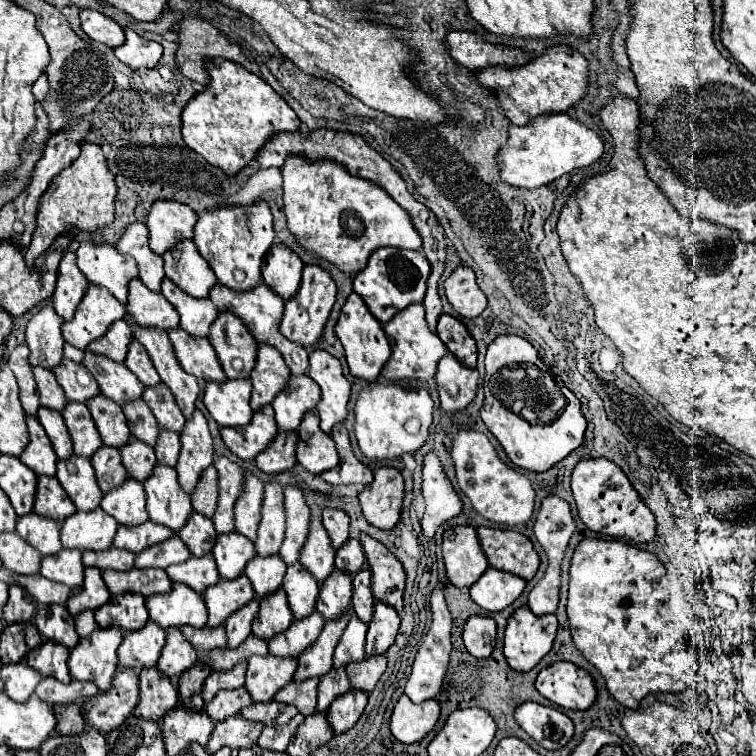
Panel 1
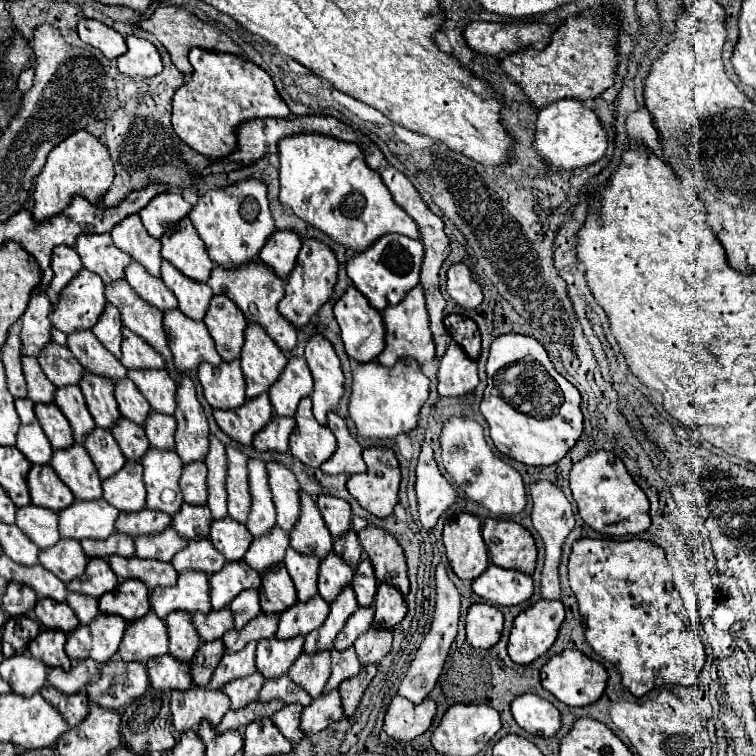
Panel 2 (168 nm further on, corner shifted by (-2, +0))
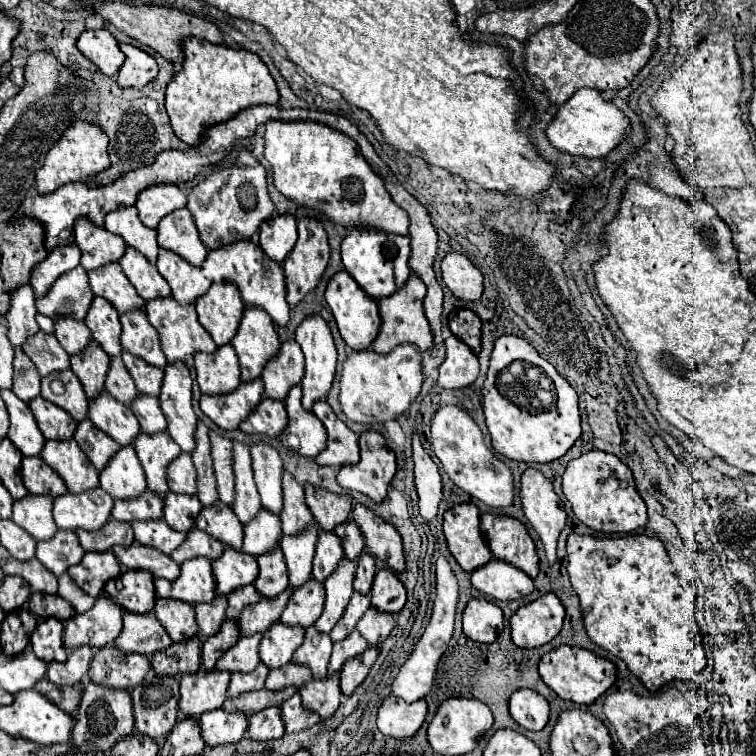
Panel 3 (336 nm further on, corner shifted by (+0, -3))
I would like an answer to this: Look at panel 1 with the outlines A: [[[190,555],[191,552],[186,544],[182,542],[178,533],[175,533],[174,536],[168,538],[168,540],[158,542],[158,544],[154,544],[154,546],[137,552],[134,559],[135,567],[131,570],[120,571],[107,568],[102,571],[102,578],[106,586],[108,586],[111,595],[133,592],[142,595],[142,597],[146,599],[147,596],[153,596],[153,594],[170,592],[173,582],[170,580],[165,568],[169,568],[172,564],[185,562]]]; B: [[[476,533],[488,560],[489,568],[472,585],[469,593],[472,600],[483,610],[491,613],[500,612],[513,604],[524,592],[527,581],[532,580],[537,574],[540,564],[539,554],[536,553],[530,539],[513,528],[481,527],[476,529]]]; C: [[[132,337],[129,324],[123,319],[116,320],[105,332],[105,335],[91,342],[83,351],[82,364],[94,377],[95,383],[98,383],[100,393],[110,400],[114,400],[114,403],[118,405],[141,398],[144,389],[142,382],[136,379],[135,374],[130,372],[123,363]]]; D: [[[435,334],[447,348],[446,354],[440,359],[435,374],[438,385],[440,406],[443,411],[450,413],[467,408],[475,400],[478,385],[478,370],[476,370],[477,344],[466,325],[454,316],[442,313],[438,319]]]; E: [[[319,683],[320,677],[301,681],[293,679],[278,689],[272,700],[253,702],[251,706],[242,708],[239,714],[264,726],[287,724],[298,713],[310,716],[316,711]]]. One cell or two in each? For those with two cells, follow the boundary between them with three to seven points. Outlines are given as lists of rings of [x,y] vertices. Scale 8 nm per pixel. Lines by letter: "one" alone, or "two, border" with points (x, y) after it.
A: two, border (135, 567), (162, 567), (164, 569)
B: two, border (489, 567), (504, 569), (527, 580)
C: two, border (87, 348), (105, 355), (122, 363)
D: two, border (447, 351), (451, 351), (466, 365), (475, 368)
E: two, border (273, 699), (289, 703), (299, 712)

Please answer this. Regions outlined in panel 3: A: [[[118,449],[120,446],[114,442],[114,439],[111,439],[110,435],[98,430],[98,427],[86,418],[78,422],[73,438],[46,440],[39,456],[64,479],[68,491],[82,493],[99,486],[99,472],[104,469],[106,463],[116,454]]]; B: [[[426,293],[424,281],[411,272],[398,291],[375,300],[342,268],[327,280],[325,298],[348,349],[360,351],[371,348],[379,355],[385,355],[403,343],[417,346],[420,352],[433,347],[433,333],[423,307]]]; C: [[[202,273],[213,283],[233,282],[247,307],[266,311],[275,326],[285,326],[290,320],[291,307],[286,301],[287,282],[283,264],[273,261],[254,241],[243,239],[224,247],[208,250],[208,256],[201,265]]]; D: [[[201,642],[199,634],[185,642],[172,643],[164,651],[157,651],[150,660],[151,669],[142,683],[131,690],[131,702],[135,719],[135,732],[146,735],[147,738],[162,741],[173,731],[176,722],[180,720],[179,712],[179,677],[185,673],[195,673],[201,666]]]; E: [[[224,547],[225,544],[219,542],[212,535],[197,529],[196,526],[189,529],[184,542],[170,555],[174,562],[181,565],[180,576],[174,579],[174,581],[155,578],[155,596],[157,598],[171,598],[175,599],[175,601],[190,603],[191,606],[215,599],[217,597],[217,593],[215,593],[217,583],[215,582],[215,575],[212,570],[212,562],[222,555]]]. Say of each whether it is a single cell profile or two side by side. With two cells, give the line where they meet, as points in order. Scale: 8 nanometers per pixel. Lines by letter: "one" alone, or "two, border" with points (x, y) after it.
A: two, border (74, 438), (79, 448), (99, 471)
B: two, border (377, 300), (380, 323), (379, 329), (370, 344), (371, 347)
C: one
D: two, border (151, 668), (159, 674), (177, 676)
E: two, border (211, 562), (206, 557), (195, 557), (188, 558), (181, 566)

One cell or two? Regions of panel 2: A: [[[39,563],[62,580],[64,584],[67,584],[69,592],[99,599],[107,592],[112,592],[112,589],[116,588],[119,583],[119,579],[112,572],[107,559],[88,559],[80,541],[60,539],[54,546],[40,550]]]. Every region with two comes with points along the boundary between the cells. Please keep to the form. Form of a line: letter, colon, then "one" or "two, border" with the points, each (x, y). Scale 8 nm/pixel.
A: two, border (89, 559), (83, 572), (67, 584)

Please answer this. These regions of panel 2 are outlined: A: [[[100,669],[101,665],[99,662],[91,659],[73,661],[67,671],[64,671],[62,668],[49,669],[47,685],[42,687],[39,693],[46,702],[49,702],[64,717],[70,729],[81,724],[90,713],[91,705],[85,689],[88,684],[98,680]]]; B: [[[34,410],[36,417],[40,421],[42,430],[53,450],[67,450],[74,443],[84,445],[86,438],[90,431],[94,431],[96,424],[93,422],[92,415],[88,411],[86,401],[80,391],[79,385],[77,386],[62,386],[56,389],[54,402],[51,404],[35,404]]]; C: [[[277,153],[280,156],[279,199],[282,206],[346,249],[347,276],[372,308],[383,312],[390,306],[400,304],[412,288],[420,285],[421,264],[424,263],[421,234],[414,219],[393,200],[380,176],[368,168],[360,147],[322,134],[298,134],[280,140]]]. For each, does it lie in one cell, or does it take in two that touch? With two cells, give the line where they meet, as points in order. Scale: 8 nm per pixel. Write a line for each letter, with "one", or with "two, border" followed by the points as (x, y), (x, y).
A: two, border (47, 685), (49, 684), (67, 694), (84, 691)
B: two, border (52, 403), (67, 420), (75, 442)
C: two, border (420, 241), (401, 233), (386, 233), (360, 253), (348, 254)

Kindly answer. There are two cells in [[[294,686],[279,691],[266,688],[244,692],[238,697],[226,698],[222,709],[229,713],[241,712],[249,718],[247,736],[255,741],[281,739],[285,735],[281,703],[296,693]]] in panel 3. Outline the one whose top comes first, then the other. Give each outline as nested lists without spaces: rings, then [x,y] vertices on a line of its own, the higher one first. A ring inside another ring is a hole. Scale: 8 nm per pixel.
[[[294,686],[285,687],[279,691],[269,691],[266,688],[248,691],[238,695],[238,697],[226,698],[225,703],[222,704],[222,709],[229,713],[241,712],[249,718],[257,711],[262,711],[267,707],[281,706],[281,703],[286,702],[286,699],[292,697],[296,692]]]
[[[281,706],[267,707],[249,717],[249,727],[246,735],[259,742],[281,739],[285,735]]]

